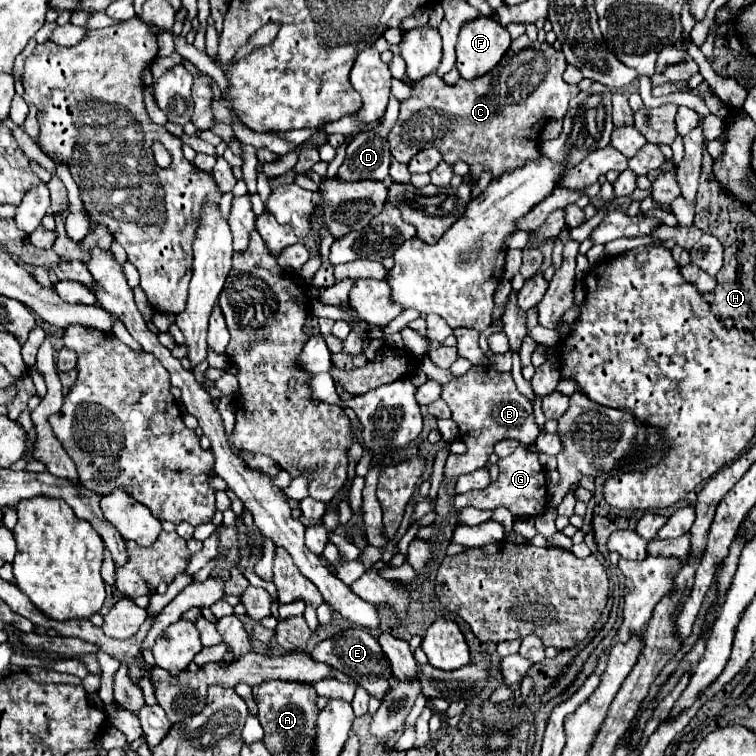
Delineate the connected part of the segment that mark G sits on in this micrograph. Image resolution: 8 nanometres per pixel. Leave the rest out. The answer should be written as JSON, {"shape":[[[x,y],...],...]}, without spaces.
{"shape":[[[518,446],[510,456],[500,458],[498,462],[500,476],[494,484],[486,486],[484,490],[474,490],[468,494],[456,494],[454,506],[474,506],[480,510],[494,510],[496,506],[504,506],[512,510],[512,516],[536,516],[546,506],[546,472],[538,462],[538,456],[534,452],[528,452],[526,446]]]}

